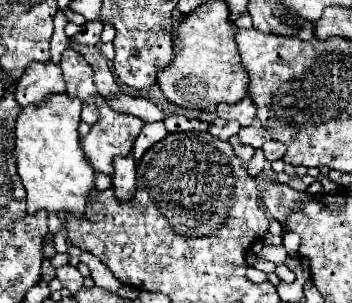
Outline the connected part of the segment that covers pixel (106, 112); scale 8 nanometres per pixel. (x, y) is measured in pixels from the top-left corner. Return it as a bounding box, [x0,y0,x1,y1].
[80,96,144,176]

